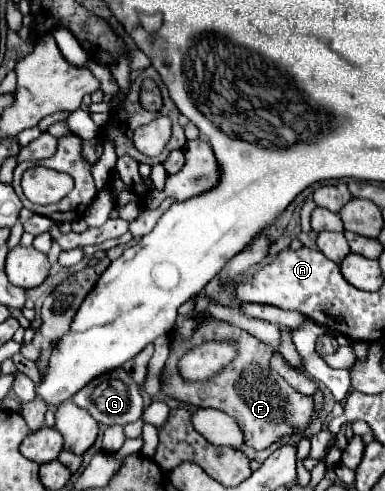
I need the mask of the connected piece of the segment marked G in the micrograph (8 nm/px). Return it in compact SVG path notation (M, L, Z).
M116 367L112 371L106 371L98 377L94 377L88 385L84 385L72 401L86 409L98 423L102 425L126 425L142 417L144 401L142 401L142 389L140 385L130 377L130 373L124 371L124 367Z

